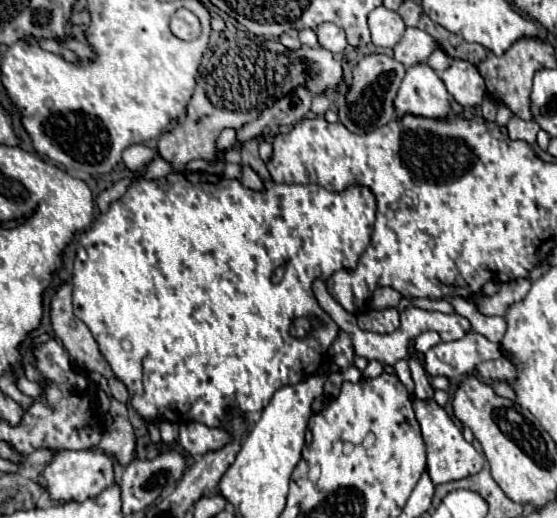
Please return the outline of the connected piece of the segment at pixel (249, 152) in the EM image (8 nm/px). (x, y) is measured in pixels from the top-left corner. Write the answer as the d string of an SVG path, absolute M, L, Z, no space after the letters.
M248 141L246 145L242 145L240 153L242 153L242 163L248 165L250 169L254 169L262 181L270 179L270 173L266 169L264 161L258 157L258 143L256 141Z

